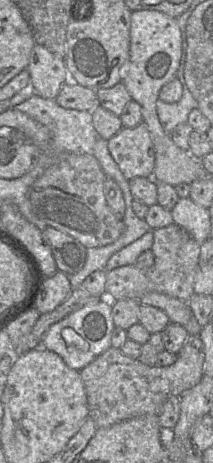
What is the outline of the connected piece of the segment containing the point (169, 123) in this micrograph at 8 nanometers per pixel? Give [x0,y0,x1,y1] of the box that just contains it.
[156,84,197,133]

